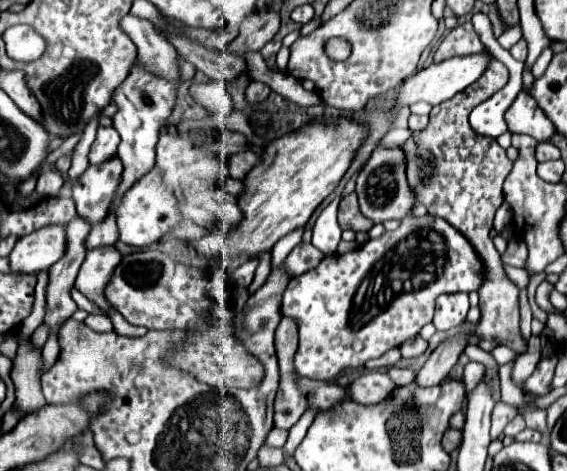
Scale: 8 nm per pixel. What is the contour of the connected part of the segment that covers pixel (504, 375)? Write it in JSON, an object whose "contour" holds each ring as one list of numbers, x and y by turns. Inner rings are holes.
{"contour":[[512,360,499,367,501,398,503,398,505,402,509,402,509,404,519,406,519,404,523,402,523,392,521,392,521,388,517,388,517,386,511,382,511,370,514,361,515,360]]}

